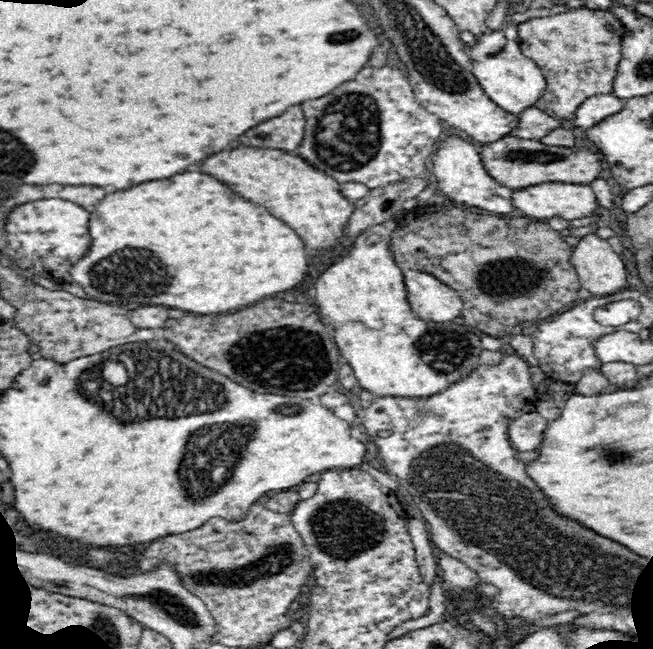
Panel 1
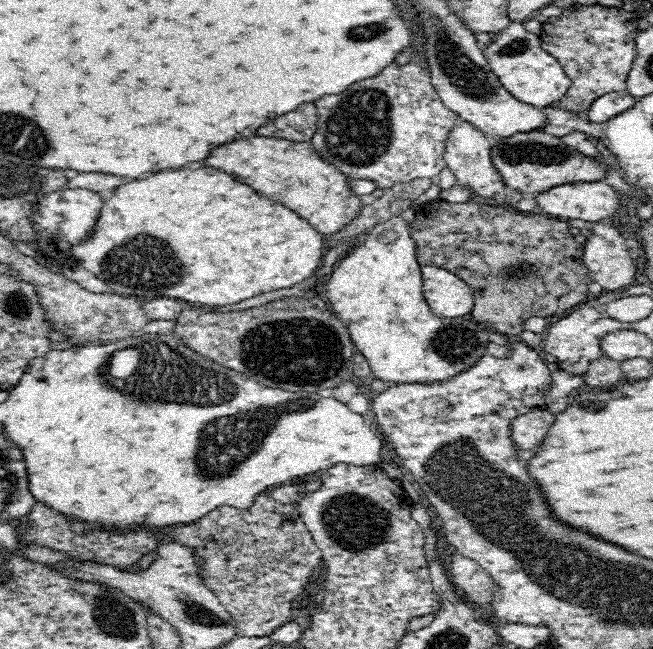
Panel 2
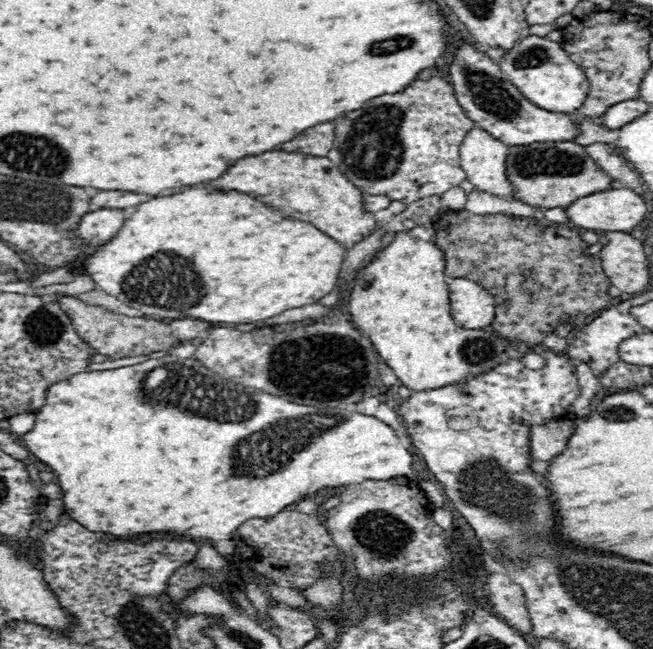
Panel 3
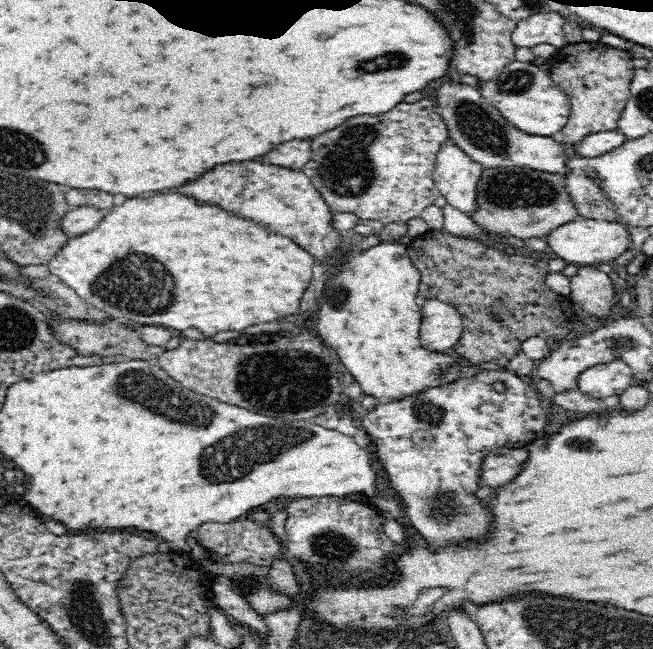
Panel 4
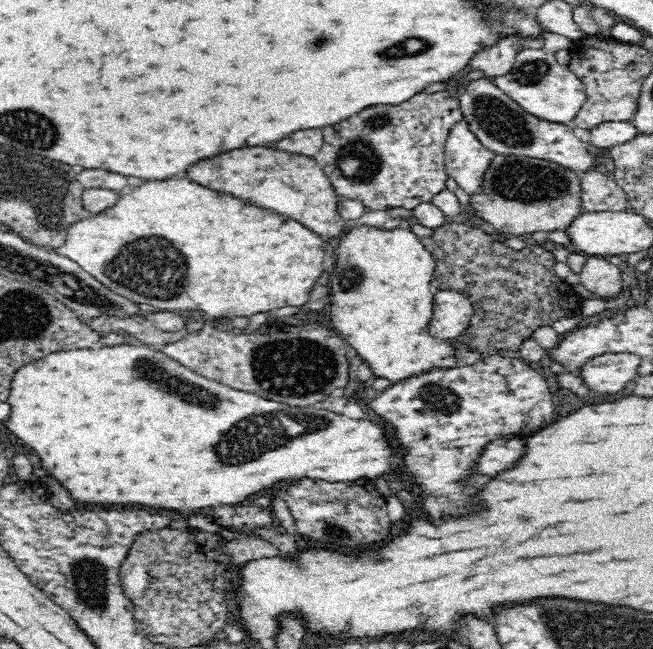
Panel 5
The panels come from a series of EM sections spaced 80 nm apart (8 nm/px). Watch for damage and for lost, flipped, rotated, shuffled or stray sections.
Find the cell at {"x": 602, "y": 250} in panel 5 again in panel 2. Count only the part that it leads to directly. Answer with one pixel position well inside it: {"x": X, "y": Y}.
{"x": 594, "y": 201}

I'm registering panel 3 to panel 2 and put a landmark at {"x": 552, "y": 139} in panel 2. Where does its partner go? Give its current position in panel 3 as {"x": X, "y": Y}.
{"x": 570, "y": 148}

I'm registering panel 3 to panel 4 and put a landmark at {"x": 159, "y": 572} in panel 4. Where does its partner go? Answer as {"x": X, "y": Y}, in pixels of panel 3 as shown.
{"x": 206, "y": 566}

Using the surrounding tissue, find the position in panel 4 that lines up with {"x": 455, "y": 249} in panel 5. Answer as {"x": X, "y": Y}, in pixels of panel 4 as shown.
{"x": 444, "y": 261}

